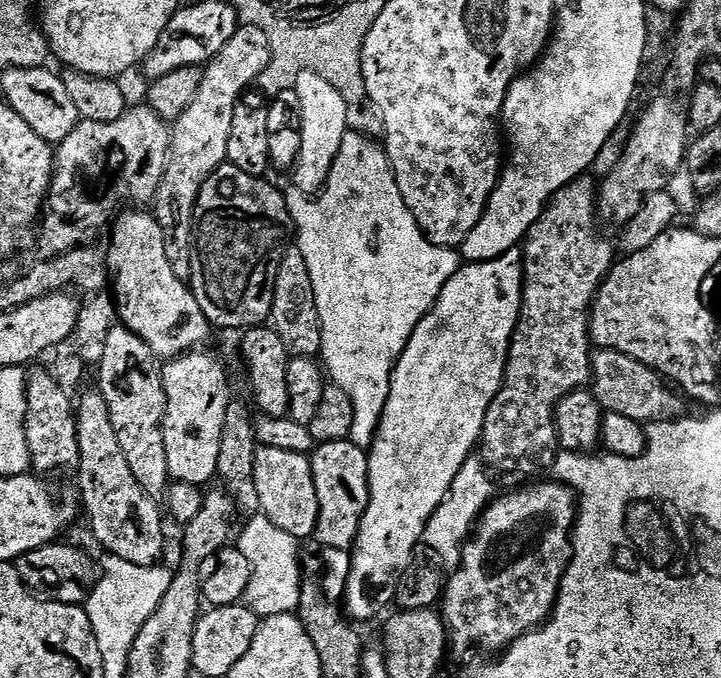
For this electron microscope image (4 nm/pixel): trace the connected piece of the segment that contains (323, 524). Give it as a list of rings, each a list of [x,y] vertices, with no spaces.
[[[351,439],[325,440],[315,445],[315,451],[311,453],[312,473],[314,474],[314,490],[318,490],[318,526],[316,527],[315,543],[320,543],[321,549],[347,548],[351,549],[356,543],[362,518],[368,509],[370,502],[370,482],[368,481],[368,452],[352,444]]]

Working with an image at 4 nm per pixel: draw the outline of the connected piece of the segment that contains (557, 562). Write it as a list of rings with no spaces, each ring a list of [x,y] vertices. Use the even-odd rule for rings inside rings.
[[[540,482],[517,487],[520,488],[517,492],[493,499],[459,553],[460,569],[447,577],[442,597],[444,627],[451,643],[460,648],[481,644],[484,648],[503,650],[519,636],[540,627],[552,614],[560,583],[572,560],[572,529],[576,527],[578,497],[567,484],[536,483]]]

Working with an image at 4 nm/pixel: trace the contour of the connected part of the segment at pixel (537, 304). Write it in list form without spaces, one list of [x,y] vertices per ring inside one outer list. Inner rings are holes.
[[[577,178],[549,200],[548,207],[522,241],[524,304],[520,308],[520,321],[508,351],[504,381],[490,410],[486,410],[482,437],[482,459],[493,477],[528,482],[539,477],[536,476],[539,472],[547,468],[549,471],[555,465],[558,455],[556,406],[561,398],[583,389],[592,379],[594,345],[590,339],[590,309],[614,263],[612,244],[596,233],[596,220],[597,189],[594,184],[592,188],[588,178]]]

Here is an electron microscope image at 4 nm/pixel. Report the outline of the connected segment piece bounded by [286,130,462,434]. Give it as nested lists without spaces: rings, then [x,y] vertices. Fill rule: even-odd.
[[[349,130],[342,138],[342,146],[338,150],[338,158],[334,158],[334,166],[328,175],[328,183],[324,185],[322,191],[315,198],[305,196],[304,193],[295,190],[287,193],[286,199],[288,209],[292,215],[293,225],[298,229],[298,247],[300,253],[306,258],[306,266],[310,269],[310,282],[314,282],[314,302],[318,302],[318,318],[322,322],[322,346],[320,347],[319,359],[326,369],[326,376],[333,384],[339,388],[344,388],[346,394],[354,402],[356,411],[356,423],[368,431],[368,434],[375,433],[376,425],[380,423],[380,415],[386,406],[388,395],[390,394],[390,382],[392,372],[396,368],[398,358],[406,350],[418,322],[436,305],[436,300],[442,294],[446,282],[456,271],[462,267],[462,257],[456,248],[440,248],[437,244],[432,244],[424,231],[418,226],[414,214],[406,206],[402,194],[398,190],[396,175],[392,169],[392,163],[388,160],[388,154],[379,143],[376,144],[371,135],[355,130]]]

